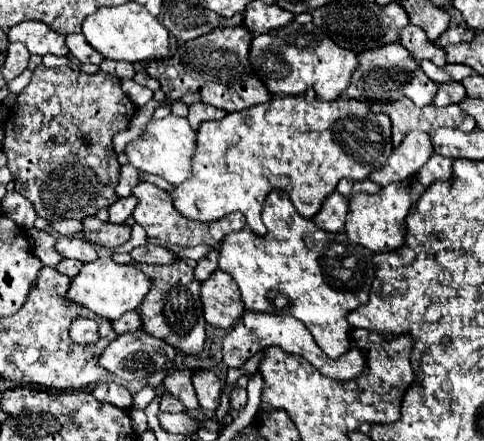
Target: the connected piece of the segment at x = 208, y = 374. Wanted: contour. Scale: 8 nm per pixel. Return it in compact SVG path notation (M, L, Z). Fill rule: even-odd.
M200 369L192 375L192 383L198 395L200 407L216 411L220 405L220 393L222 393L220 379L210 369Z

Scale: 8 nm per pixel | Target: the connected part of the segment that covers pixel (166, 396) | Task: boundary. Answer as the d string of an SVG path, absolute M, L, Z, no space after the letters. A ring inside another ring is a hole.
M164 391L160 397L160 411L186 411L186 407L174 395L170 395L170 391Z

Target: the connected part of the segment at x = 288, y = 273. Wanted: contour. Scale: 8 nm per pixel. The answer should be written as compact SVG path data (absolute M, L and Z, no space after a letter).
M274 189L266 197L264 211L262 211L262 219L264 219L268 233L264 237L258 237L246 227L238 233L226 235L220 245L218 267L222 271L226 271L228 275L232 275L232 279L236 281L236 285L242 293L246 311L272 313L272 315L288 313L288 315L300 319L306 325L306 329L312 333L316 345L330 359L338 359L340 355L344 355L352 349L352 335L350 335L352 327L346 317L356 307L368 303L368 293L370 293L372 281L376 277L372 253L364 247L360 247L358 243L352 243L346 233L328 233L328 231L320 229L312 219L302 217L296 211L294 203L290 203L290 201L292 199L284 191Z

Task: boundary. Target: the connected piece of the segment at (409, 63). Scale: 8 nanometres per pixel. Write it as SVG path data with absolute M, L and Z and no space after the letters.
M388 43L384 47L364 51L364 53L360 53L358 59L360 59L360 65L358 65L356 73L352 75L352 83L344 91L346 97L360 99L366 105L374 105L378 101L386 103L386 101L396 101L400 97L408 97L418 107L426 107L432 103L432 99L438 91L438 83L428 79L428 75L422 71L420 63L400 43Z

